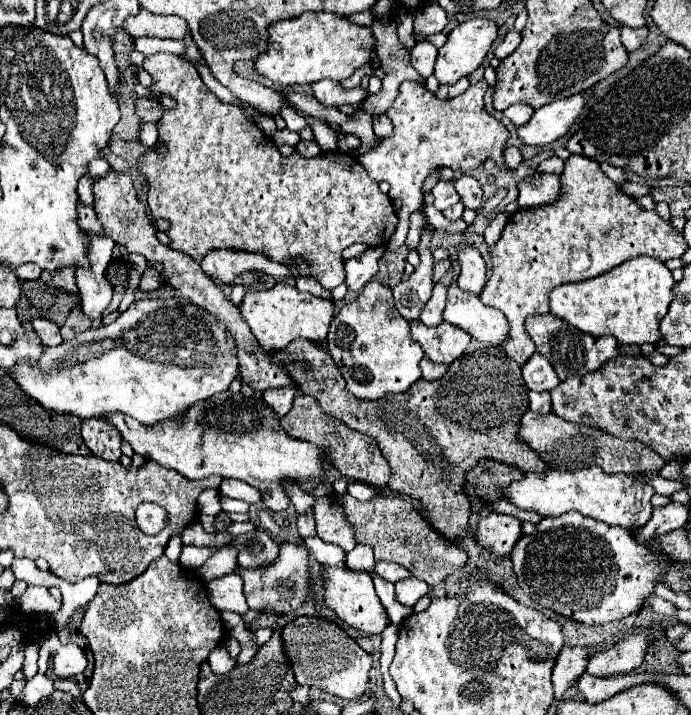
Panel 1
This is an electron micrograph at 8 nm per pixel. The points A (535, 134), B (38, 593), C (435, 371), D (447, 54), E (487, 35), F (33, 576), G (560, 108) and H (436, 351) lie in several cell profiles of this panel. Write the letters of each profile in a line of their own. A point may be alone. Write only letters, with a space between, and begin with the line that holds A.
A G
B
C
D E
F
H

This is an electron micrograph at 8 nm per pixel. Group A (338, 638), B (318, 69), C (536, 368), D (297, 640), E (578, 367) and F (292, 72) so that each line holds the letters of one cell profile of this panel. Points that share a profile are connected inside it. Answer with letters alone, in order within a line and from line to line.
A D
B F
C
E

